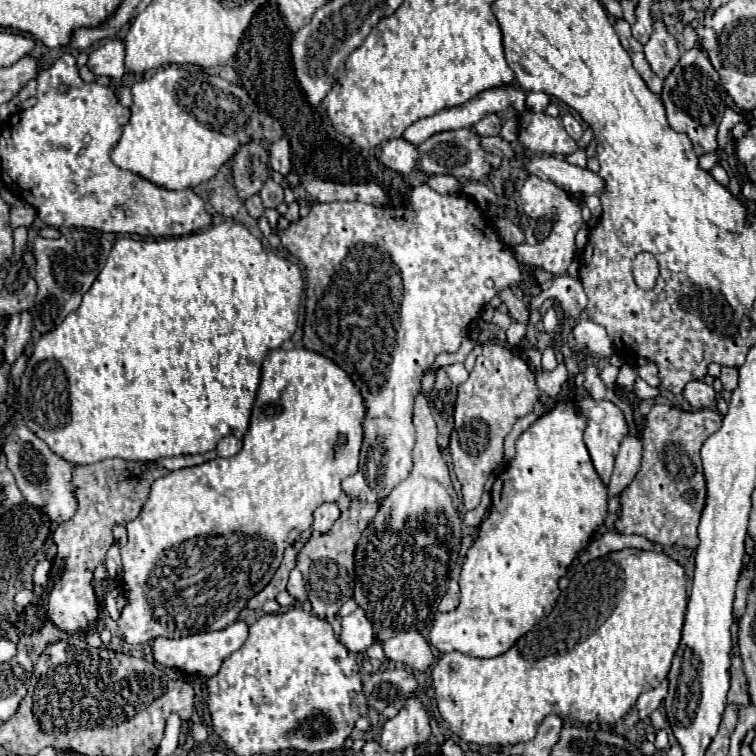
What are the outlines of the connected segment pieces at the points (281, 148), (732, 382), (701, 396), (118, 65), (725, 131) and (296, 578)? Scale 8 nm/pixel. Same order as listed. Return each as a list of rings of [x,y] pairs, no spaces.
[[[279,139],[269,149],[271,149],[271,167],[273,167],[273,171],[277,171],[281,175],[287,175],[291,171],[289,141],[287,139]]]
[[[723,367],[719,379],[721,379],[725,391],[733,391],[733,389],[737,387],[737,369],[733,369],[733,367]]]
[[[691,381],[685,387],[683,395],[691,403],[693,409],[707,409],[715,405],[715,389],[703,381]]]
[[[109,39],[105,45],[89,53],[87,67],[95,75],[107,75],[111,79],[121,79],[125,75],[125,45],[119,39]]]
[[[725,107],[725,115],[723,115],[723,119],[721,119],[721,125],[719,125],[719,133],[717,133],[717,139],[719,139],[719,143],[727,143],[727,135],[729,135],[729,131],[731,131],[731,127],[735,125],[735,123],[747,123],[749,119],[743,115],[743,113],[737,113],[735,109],[731,109],[731,107]]]
[[[293,569],[289,573],[289,583],[287,583],[287,591],[291,597],[295,597],[297,601],[307,601],[307,591],[305,591],[305,583],[301,577],[299,569]]]

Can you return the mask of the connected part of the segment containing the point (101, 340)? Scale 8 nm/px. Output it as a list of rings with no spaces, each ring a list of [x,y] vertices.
[[[223,221],[203,231],[180,237],[165,237],[165,239],[164,237],[157,239],[121,237],[113,245],[109,259],[101,269],[101,273],[97,275],[95,283],[83,295],[81,307],[69,313],[53,331],[41,335],[41,339],[35,343],[19,385],[19,403],[21,403],[21,413],[25,415],[25,423],[39,439],[43,439],[53,451],[57,451],[57,455],[77,465],[91,465],[109,457],[119,457],[125,461],[155,461],[161,457],[207,453],[215,449],[219,439],[223,439],[225,435],[233,433],[241,439],[249,427],[249,417],[259,387],[263,357],[267,355],[267,351],[281,347],[283,341],[291,339],[291,335],[295,333],[301,291],[303,291],[303,279],[299,267],[275,255],[271,249],[265,249],[261,241],[253,237],[245,225],[235,221]]]

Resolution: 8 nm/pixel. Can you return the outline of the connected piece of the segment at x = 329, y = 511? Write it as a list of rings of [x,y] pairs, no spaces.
[[[323,503],[321,507],[315,509],[315,521],[313,521],[313,531],[325,533],[329,527],[339,519],[339,507],[337,503]]]

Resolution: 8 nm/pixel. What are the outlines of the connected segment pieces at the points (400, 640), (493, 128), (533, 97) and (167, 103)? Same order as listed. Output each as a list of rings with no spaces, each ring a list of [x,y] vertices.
[[[403,631],[393,639],[383,641],[383,651],[391,661],[409,665],[415,671],[427,671],[435,661],[433,651],[419,631]]]
[[[495,113],[485,115],[481,121],[477,121],[477,123],[473,125],[473,129],[475,129],[481,137],[499,135],[499,131],[501,131],[501,119],[499,119],[499,115],[495,115]]]
[[[529,93],[527,95],[527,107],[533,111],[543,111],[549,105],[549,95],[547,93]]]
[[[169,65],[135,83],[131,93],[131,119],[123,127],[123,135],[111,151],[111,159],[117,167],[129,169],[165,189],[185,189],[207,183],[233,157],[237,147],[253,139],[261,127],[259,109],[247,91],[239,85],[227,83],[219,75],[207,75],[203,71],[191,73],[183,67]]]

